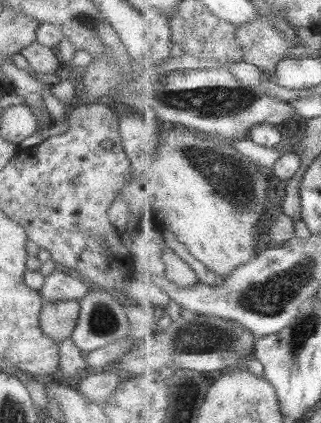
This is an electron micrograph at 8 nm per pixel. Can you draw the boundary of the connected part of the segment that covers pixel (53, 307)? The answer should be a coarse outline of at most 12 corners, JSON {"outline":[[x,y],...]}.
{"outline":[[78,300],[47,301],[39,326],[61,344],[72,338]]}

